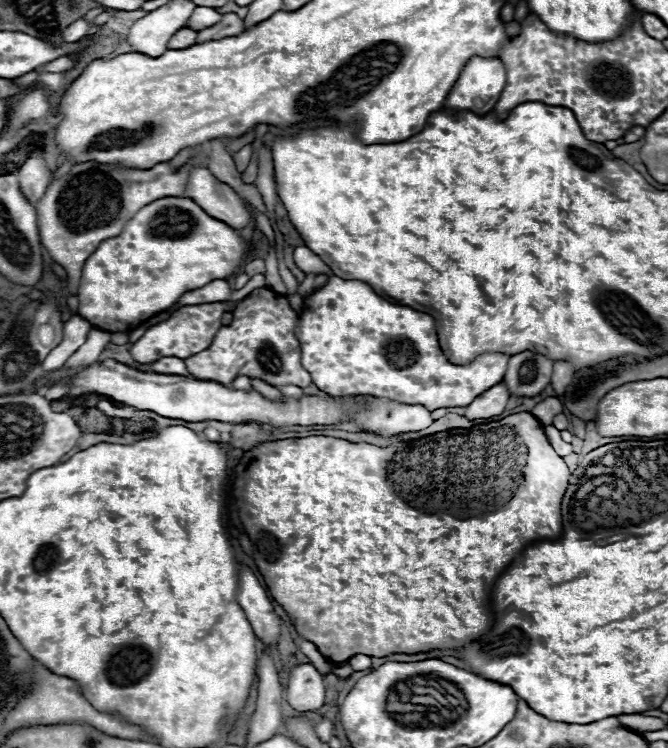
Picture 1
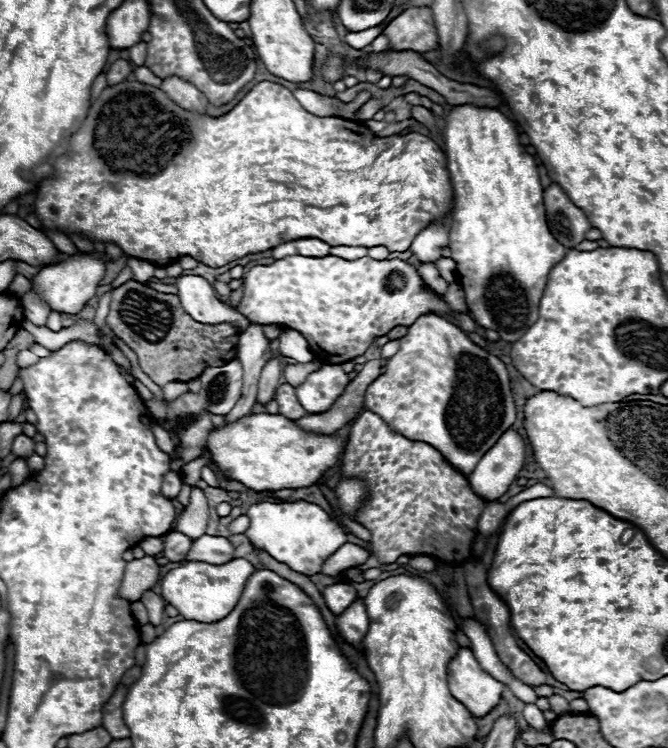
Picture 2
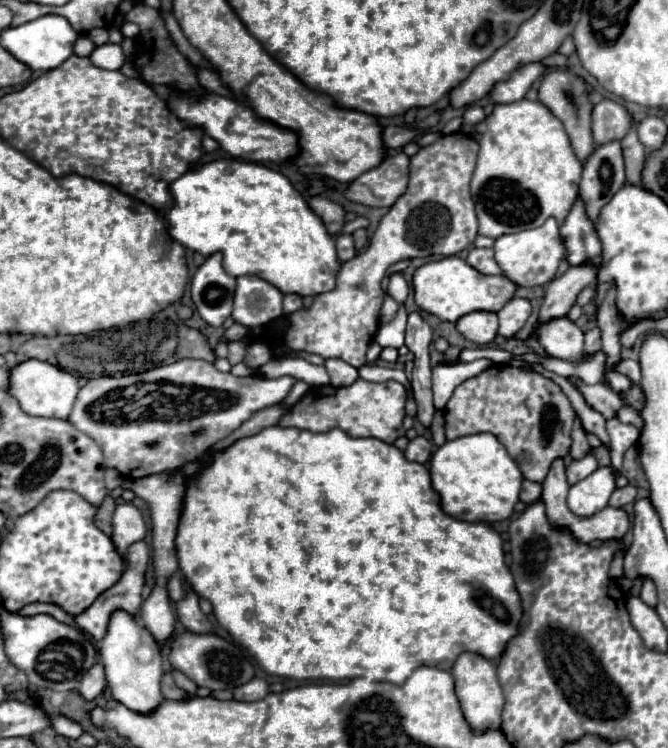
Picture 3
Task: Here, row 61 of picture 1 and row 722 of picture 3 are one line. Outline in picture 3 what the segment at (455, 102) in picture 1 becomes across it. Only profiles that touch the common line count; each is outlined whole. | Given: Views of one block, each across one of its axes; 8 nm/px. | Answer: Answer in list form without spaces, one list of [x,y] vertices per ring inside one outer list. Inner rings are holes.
[[[462,652],[454,666],[452,666],[452,674],[454,674],[454,682],[456,682],[456,694],[464,712],[464,718],[468,720],[468,724],[482,732],[486,728],[498,728],[500,726],[500,712],[504,706],[504,696],[502,696],[502,688],[498,684],[498,676],[496,676],[496,666],[494,662],[490,662],[488,658],[474,654],[474,652]]]

